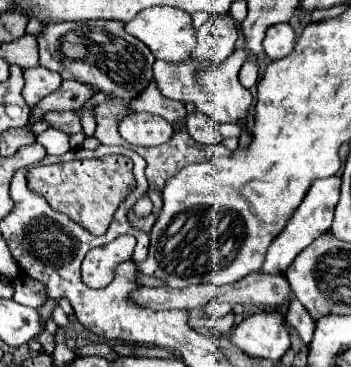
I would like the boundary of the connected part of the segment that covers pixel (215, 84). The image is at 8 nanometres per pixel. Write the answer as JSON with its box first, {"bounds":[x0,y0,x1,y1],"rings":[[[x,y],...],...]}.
{"bounds":[155,49,251,123],"rings":[[[235,49],[225,61],[221,63],[207,63],[189,57],[181,63],[167,63],[167,61],[155,61],[155,83],[163,97],[179,101],[183,105],[193,103],[197,111],[209,115],[217,123],[237,123],[241,117],[247,117],[247,111],[251,107],[251,93],[239,83],[239,69],[241,65],[251,57],[247,49]]]}

